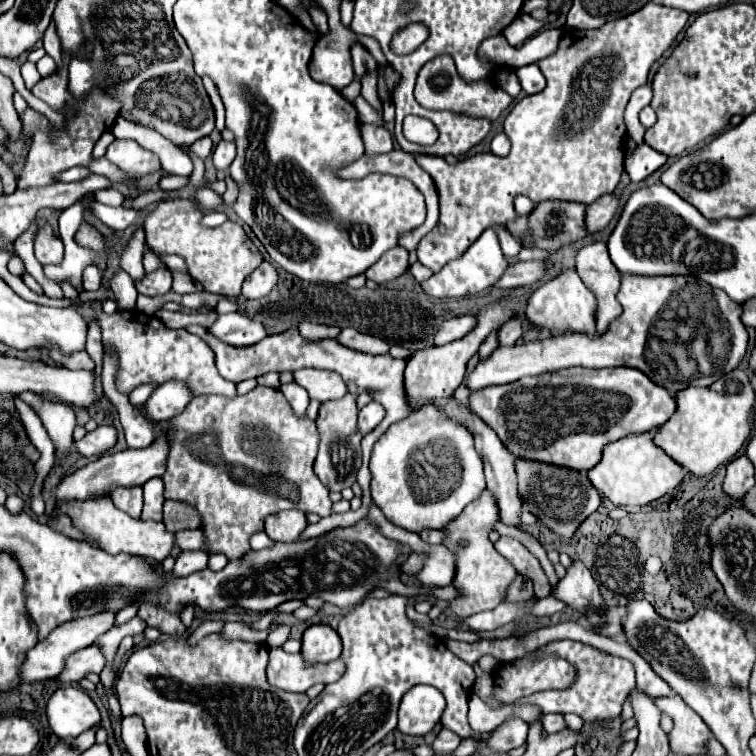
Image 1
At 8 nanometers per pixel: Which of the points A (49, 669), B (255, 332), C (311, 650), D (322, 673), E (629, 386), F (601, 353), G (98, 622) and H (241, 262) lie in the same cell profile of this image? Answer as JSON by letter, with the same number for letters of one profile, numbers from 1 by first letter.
{"A":1,"B":2,"C":3,"D":4,"E":5,"F":6,"G":1,"H":7}

